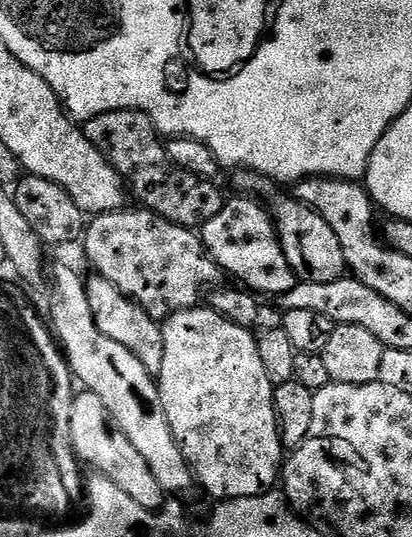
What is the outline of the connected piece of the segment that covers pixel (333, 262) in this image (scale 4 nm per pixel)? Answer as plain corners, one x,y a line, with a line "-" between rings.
278,196
274,200
272,215
278,241
288,258
288,266
301,282
336,282
348,272
348,248
342,245
338,232
331,221
325,220
309,204
290,196

